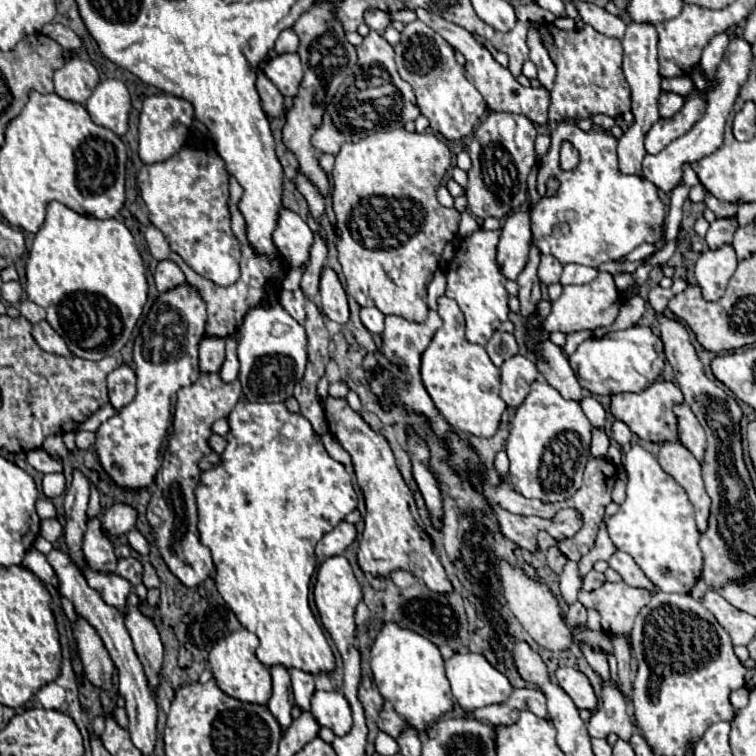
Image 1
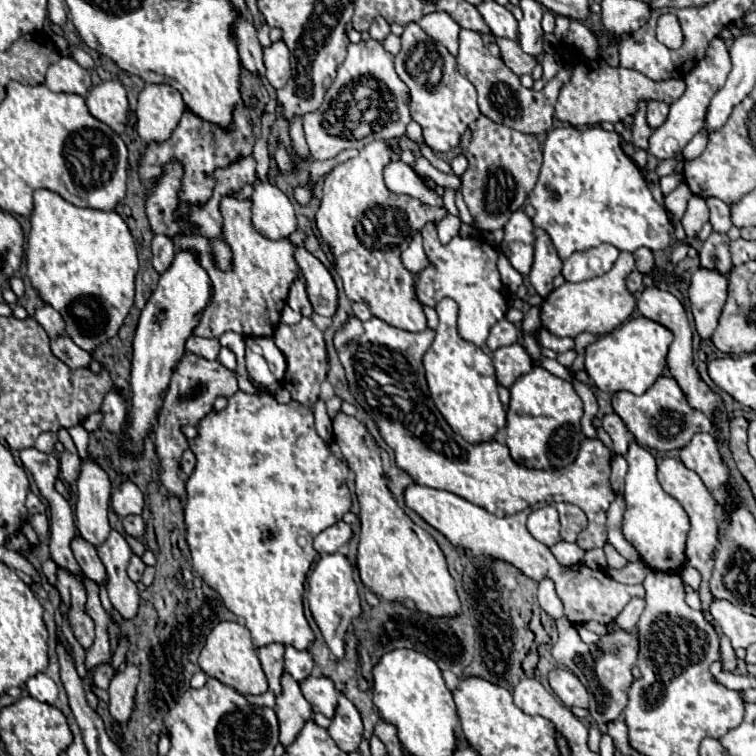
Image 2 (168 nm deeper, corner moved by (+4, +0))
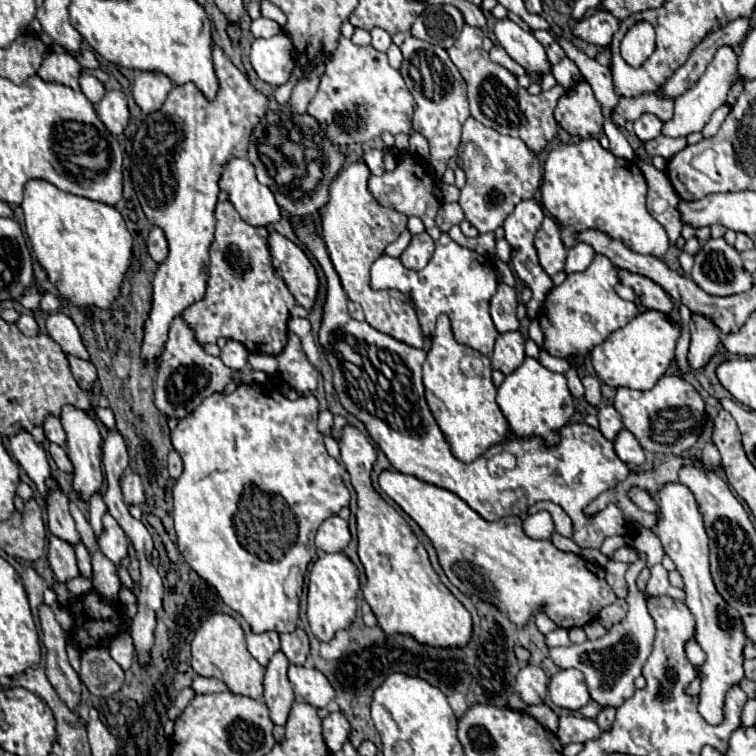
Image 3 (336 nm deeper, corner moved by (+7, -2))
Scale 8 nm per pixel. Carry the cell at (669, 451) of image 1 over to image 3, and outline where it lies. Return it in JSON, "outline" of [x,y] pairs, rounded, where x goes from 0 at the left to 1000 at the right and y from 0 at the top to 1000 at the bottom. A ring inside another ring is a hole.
{"outline":[[[885,639],[872,649],[872,692],[866,697],[866,705],[874,713],[880,731],[890,739],[896,755],[903,763],[906,800],[919,816],[919,848],[935,866],[933,877],[922,882],[922,888],[930,893],[922,938],[935,956],[951,959],[956,954],[956,933],[962,914],[978,906],[983,898],[983,856],[988,843],[983,837],[983,824],[978,811],[959,798],[959,792],[948,784],[943,774],[938,758],[938,724],[935,724],[938,713],[930,697],[930,687],[925,681],[919,657],[901,639]],[[954,808],[959,808],[970,819],[967,835],[954,829],[951,824]]]}

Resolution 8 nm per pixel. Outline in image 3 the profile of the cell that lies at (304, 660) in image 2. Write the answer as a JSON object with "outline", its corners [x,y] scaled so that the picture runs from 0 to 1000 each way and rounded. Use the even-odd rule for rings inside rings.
{"outline":[[[393,829],[388,837],[372,837],[372,861],[390,880],[403,880],[409,866],[409,845],[406,837]]]}

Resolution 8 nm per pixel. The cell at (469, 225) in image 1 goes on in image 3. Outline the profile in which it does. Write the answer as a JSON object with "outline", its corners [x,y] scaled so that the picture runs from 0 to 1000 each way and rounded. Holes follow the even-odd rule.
{"outline":[[[538,49],[536,57],[530,60],[533,67],[533,86],[530,86],[530,99],[544,120],[544,126],[552,134],[552,147],[546,152],[546,171],[557,176],[567,187],[570,208],[567,218],[581,237],[589,224],[591,213],[604,202],[607,189],[610,189],[610,168],[615,157],[620,155],[620,136],[618,136],[618,115],[594,78],[591,67],[581,60],[560,57],[557,52]]]}

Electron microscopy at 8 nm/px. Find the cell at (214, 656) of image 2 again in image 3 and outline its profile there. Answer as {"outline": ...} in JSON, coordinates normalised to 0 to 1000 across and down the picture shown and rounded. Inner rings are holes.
{"outline":[[[283,811],[258,835],[253,848],[253,882],[261,893],[284,896],[295,901],[306,917],[345,925],[348,919],[348,882],[327,861],[324,840],[316,821],[298,811]]]}

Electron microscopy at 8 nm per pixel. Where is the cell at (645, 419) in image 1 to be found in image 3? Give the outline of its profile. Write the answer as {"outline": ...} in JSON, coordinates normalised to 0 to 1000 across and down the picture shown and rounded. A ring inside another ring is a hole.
{"outline":[[[877,496],[858,517],[837,517],[829,512],[819,512],[811,536],[821,546],[824,562],[858,599],[901,602],[922,586],[930,570],[933,533],[919,517],[919,512],[898,496]]]}

